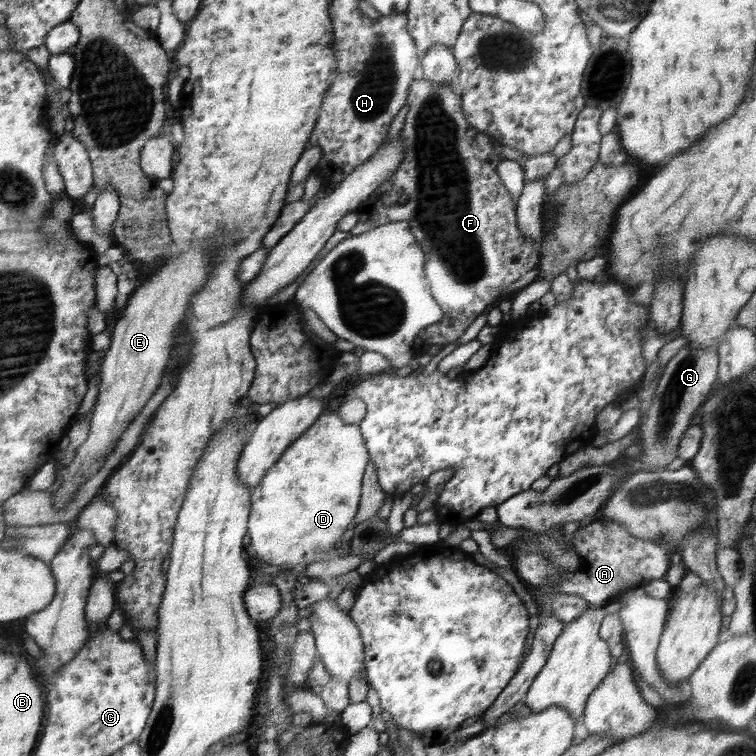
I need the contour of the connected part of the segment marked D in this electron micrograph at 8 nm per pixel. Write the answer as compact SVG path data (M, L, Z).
M326 412L287 448L279 461L268 469L263 482L251 491L253 503L248 517L248 532L254 557L270 565L284 564L287 568L298 569L298 573L318 558L323 560L320 554L331 552L356 516L364 468L369 462L369 452L358 424L344 424L337 412Z

